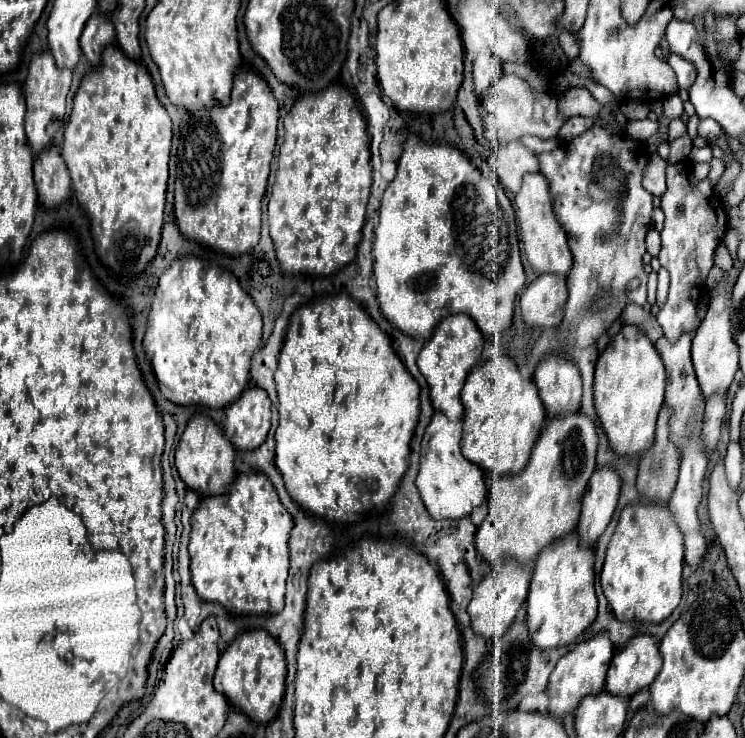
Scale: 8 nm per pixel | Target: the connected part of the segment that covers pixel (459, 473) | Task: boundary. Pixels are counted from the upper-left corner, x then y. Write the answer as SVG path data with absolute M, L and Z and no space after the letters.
M436 412L436 416L432 416L432 424L428 424L428 432L424 434L420 472L416 480L420 496L428 508L428 514L434 520L466 518L472 514L476 506L484 502L488 494L484 472L462 456L460 440L462 440L462 420L452 422L444 414Z

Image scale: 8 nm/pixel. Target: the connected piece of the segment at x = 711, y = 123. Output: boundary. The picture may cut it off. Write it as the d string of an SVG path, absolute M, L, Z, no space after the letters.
M702 118L700 124L698 124L698 134L704 136L706 140L712 140L712 138L716 138L716 136L722 134L722 128L720 128L720 124L716 120Z

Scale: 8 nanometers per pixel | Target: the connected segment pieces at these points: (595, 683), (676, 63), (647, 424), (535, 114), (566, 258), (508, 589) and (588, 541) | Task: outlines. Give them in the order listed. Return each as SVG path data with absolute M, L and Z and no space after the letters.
M600 632L598 636L576 644L574 650L570 650L566 656L562 656L548 680L548 692L550 692L548 712L558 718L564 718L566 714L572 714L578 708L578 704L584 696L600 694L604 690L606 672L608 672L612 656L614 656L614 646L606 632Z
M670 54L668 64L674 68L676 78L678 78L678 88L690 88L696 80L696 68L692 62L688 62L686 58L682 58L680 54Z
M622 326L600 354L594 374L594 404L610 448L620 456L638 456L652 448L656 418L664 404L666 372L650 338L636 326Z
M502 74L500 80L488 92L482 104L482 120L484 120L486 138L492 146L518 140L526 134L536 134L540 138L554 138L562 128L562 124L566 122L566 118L558 110L558 96L550 92L536 94L522 78L506 76L506 74Z
M540 172L524 176L522 188L520 188L520 192L516 194L516 200L514 200L514 210L516 210L518 224L520 224L524 254L528 258L528 262L532 264L534 272L536 274L546 274L546 272L568 274L570 268L572 268L572 252L568 248L566 230L560 226L560 222L554 216L548 182Z
M504 562L498 568L494 578L492 578L492 574L486 576L476 586L472 602L468 604L468 616L472 620L472 630L478 636L486 636L490 640L500 640L508 632L518 608L524 604L524 600L528 596L528 584L530 584L530 572L522 566L518 566L516 562Z
M610 466L598 468L592 474L592 480L586 488L582 500L584 516L580 514L580 522L576 528L582 546L594 548L596 540L602 536L602 532L612 520L612 514L618 504L618 494L620 494L620 478L616 470Z

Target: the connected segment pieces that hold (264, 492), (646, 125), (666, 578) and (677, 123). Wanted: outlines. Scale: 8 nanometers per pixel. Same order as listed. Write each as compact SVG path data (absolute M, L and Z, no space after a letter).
M238 474L232 488L224 496L208 496L192 514L190 532L190 574L198 596L204 602L216 602L230 614L278 614L284 608L288 578L288 538L292 516L280 504L272 482L260 474Z
M646 118L644 120L629 122L625 129L628 137L636 140L646 141L656 133L658 123Z
M630 504L622 510L618 526L608 542L604 568L600 572L602 590L618 620L662 622L682 598L684 548L682 532L664 504Z
M681 118L674 119L669 125L668 140L674 139L687 134L687 126Z

